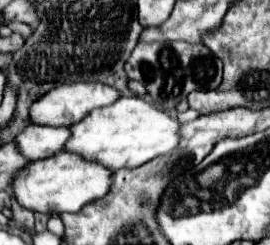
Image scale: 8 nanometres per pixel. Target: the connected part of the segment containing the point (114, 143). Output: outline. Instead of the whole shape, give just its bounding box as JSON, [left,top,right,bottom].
[65,80,181,170]

